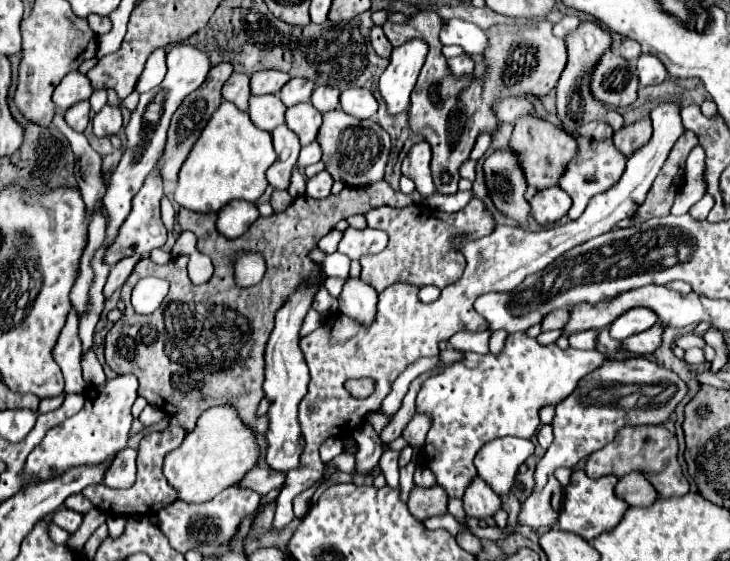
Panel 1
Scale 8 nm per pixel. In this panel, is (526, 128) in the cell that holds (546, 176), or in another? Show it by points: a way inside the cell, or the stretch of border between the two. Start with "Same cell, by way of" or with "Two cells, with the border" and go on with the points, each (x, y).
Same cell, by way of (527, 144)

